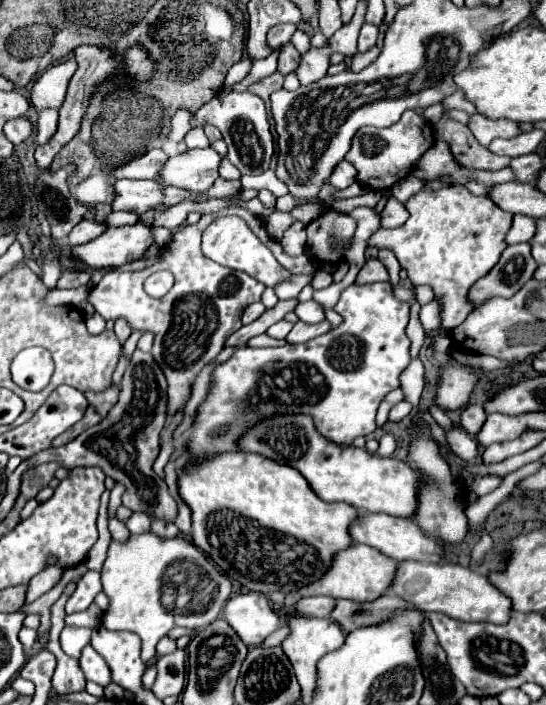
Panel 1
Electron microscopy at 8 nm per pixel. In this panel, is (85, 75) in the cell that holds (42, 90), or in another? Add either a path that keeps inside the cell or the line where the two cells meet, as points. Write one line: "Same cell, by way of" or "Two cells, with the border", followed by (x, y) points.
Two cells, with the border (59, 111), (65, 100), (68, 82), (72, 79), (74, 72), (77, 70), (75, 58), (72, 56)

